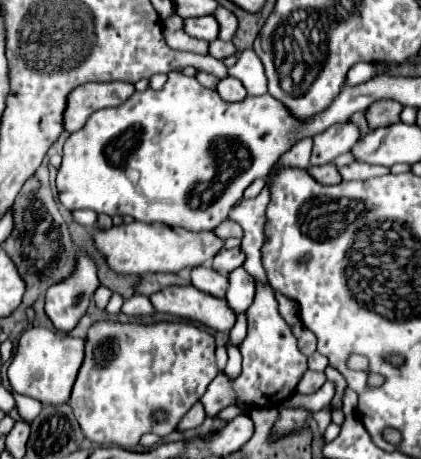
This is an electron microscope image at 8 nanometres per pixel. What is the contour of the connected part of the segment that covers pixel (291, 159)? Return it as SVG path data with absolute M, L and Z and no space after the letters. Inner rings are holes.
M312 138L298 140L288 152L284 152L278 162L274 164L274 172L278 168L308 168L310 164L310 150L312 150Z

